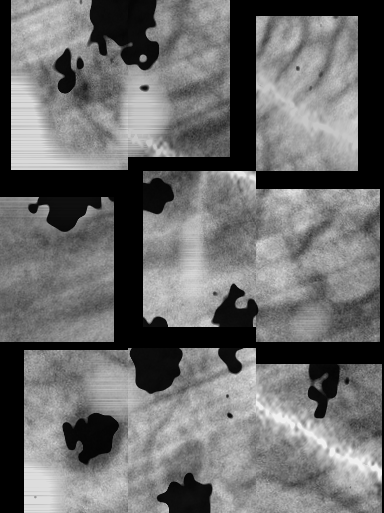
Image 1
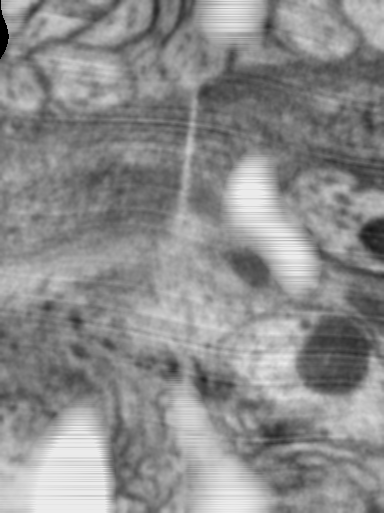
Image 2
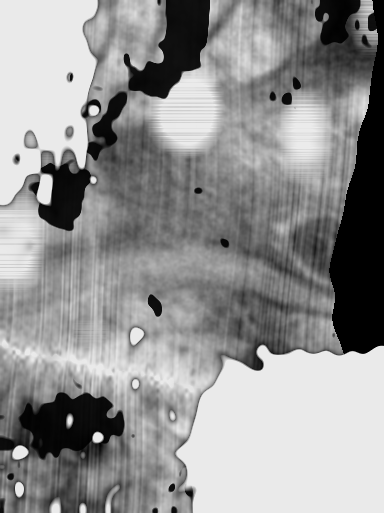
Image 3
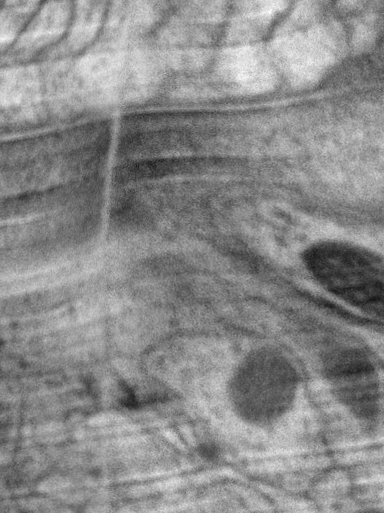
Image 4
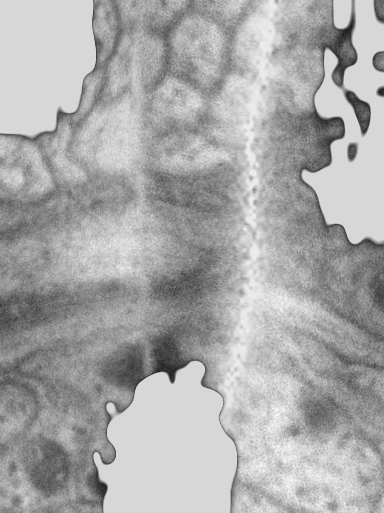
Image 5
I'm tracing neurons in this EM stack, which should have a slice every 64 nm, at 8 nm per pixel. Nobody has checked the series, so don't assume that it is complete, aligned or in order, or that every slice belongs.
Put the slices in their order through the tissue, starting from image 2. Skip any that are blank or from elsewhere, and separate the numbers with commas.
2, 4, 1, 3, 5

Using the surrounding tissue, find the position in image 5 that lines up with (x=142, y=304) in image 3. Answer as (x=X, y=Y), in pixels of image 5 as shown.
(x=201, y=349)

